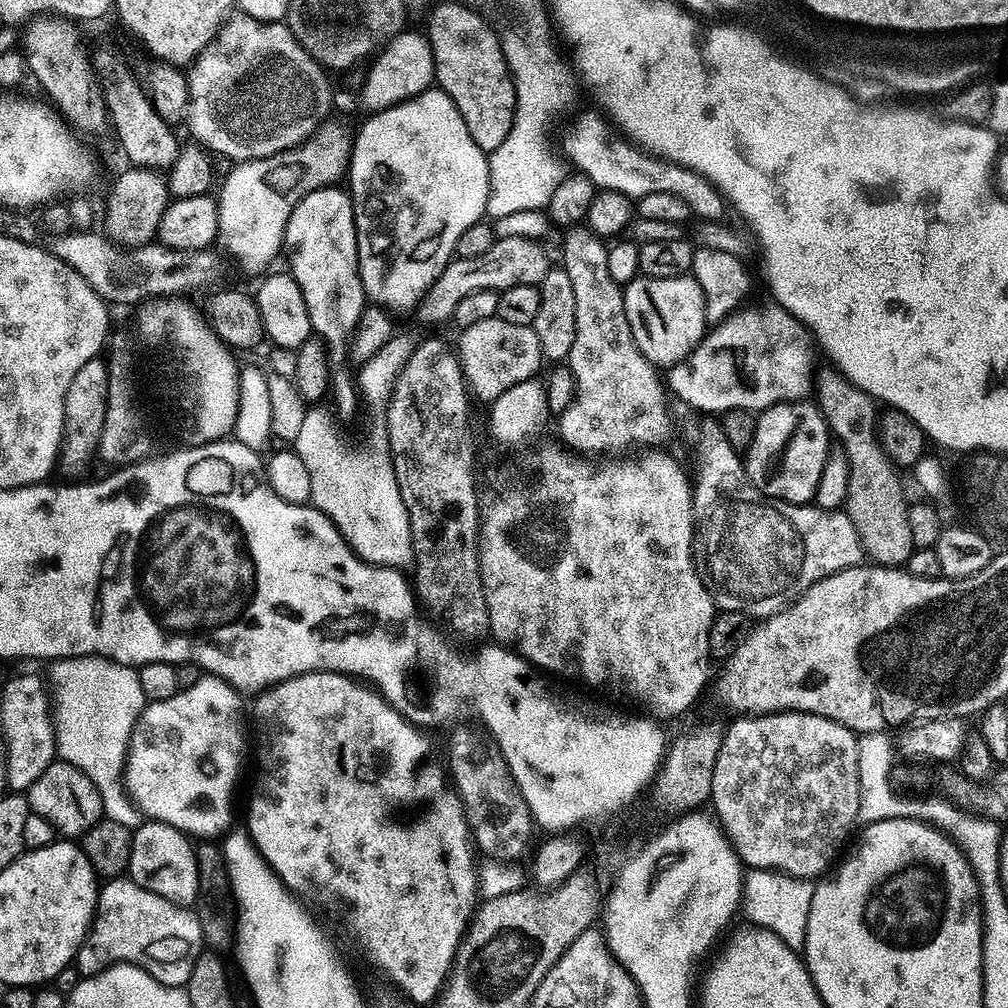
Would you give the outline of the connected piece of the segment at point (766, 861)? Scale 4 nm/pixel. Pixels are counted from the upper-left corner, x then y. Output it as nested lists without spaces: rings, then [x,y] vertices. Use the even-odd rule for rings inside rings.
[[[781,710],[771,713],[750,714],[736,719],[738,720],[734,721],[732,725],[727,725],[722,750],[718,750],[718,762],[714,762],[714,782],[712,783],[710,804],[711,807],[716,807],[715,819],[722,825],[724,833],[732,841],[732,847],[736,849],[741,861],[749,869],[771,869],[788,876],[807,878],[816,878],[827,873],[833,867],[837,857],[845,851],[844,843],[847,842],[852,827],[857,826],[860,819],[857,733],[851,732],[849,728],[834,722],[832,719],[822,718],[821,715],[814,715],[809,712],[785,712]]]

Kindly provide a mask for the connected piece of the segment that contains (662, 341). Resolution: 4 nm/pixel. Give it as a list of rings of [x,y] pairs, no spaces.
[[[691,274],[678,278],[650,278],[639,275],[635,280],[623,285],[623,289],[626,318],[630,322],[634,342],[638,342],[638,350],[642,350],[644,357],[657,366],[671,366],[680,360],[687,360],[706,335],[704,295],[702,286],[698,286],[696,279]]]

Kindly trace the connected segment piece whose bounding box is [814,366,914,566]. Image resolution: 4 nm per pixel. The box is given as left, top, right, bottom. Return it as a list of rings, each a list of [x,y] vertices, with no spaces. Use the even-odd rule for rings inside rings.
[[[835,366],[827,367],[815,369],[814,403],[824,415],[835,443],[844,449],[848,459],[848,517],[854,522],[854,530],[858,530],[858,538],[869,561],[880,566],[907,565],[914,550],[910,526],[906,523],[909,501],[904,500],[904,488],[900,485],[901,473],[880,444],[877,401],[849,382]]]

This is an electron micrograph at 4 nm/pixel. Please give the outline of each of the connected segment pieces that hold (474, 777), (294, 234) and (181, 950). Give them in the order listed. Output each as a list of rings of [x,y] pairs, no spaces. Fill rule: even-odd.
[[[472,736],[458,737],[452,744],[450,774],[464,801],[468,825],[474,833],[479,851],[484,851],[488,855],[487,859],[492,862],[520,862],[516,860],[522,859],[524,855],[527,857],[533,847],[532,812],[526,806],[526,798],[522,798],[520,787],[516,785],[504,755],[485,744],[479,744]]]
[[[318,188],[296,203],[286,222],[283,247],[286,256],[288,252],[287,271],[298,282],[302,298],[306,298],[306,314],[310,314],[313,333],[323,340],[328,351],[328,365],[333,370],[339,370],[350,360],[352,338],[360,326],[360,315],[366,306],[358,270],[352,197],[341,188]]]
[[[112,878],[99,885],[96,915],[92,918],[88,937],[76,951],[74,967],[80,971],[81,977],[87,978],[98,975],[112,964],[133,964],[146,970],[158,983],[166,984],[169,988],[180,988],[187,985],[190,970],[202,955],[204,947],[202,926],[195,911],[166,902],[164,898],[158,898],[158,894],[150,894],[150,890],[127,878]]]

